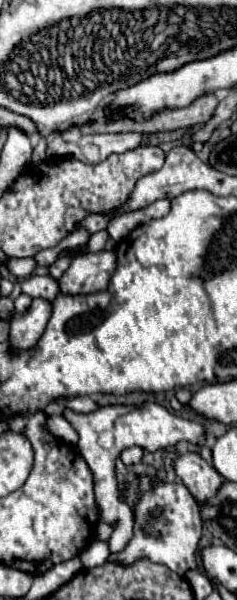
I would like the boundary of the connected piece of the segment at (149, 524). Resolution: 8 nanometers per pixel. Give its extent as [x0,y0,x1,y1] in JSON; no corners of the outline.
[108,474,202,576]

